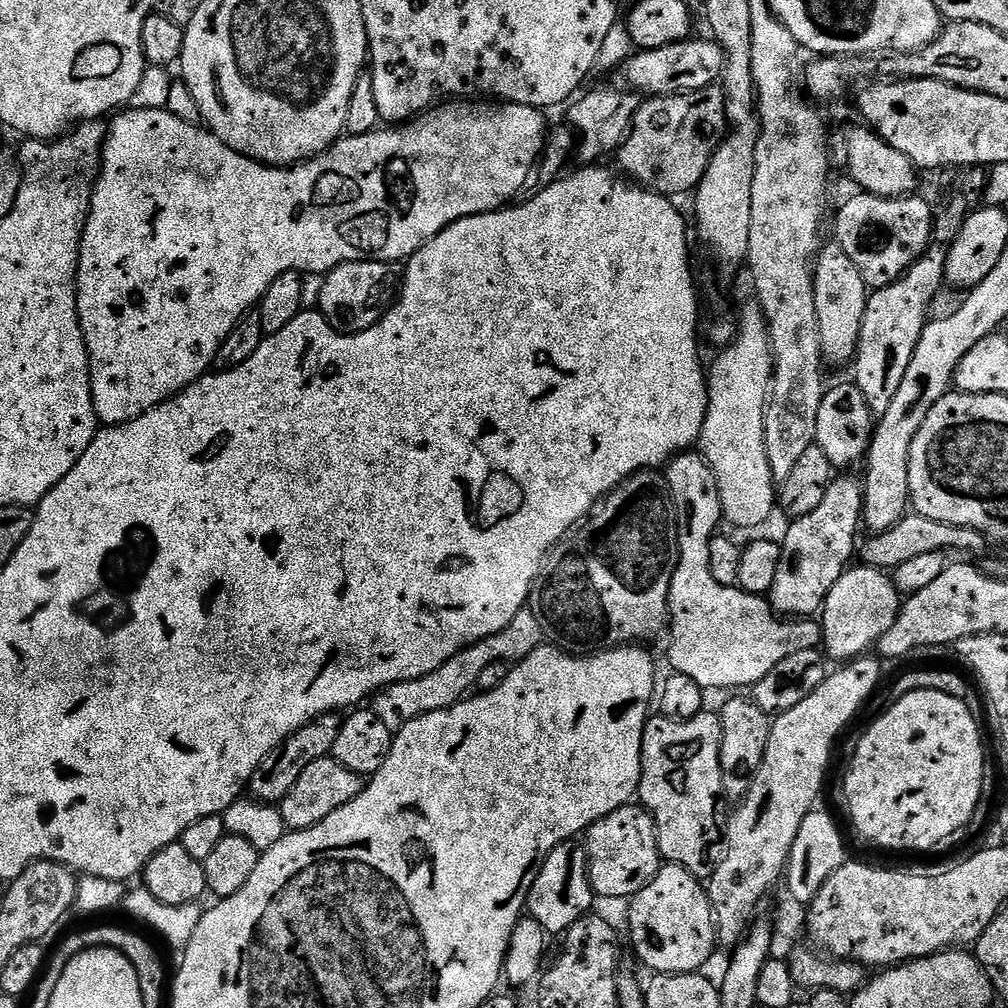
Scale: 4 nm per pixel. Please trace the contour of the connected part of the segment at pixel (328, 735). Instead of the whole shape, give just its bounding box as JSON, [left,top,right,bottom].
[250,712,342,806]

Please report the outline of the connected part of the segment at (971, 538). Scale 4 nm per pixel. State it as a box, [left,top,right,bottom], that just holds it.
[858,514,986,570]

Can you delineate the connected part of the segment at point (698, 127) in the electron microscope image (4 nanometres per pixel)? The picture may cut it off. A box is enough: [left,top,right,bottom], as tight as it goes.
[614,87,728,198]

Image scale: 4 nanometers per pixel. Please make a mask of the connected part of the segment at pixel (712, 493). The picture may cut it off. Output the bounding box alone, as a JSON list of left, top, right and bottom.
[662,450,822,690]

